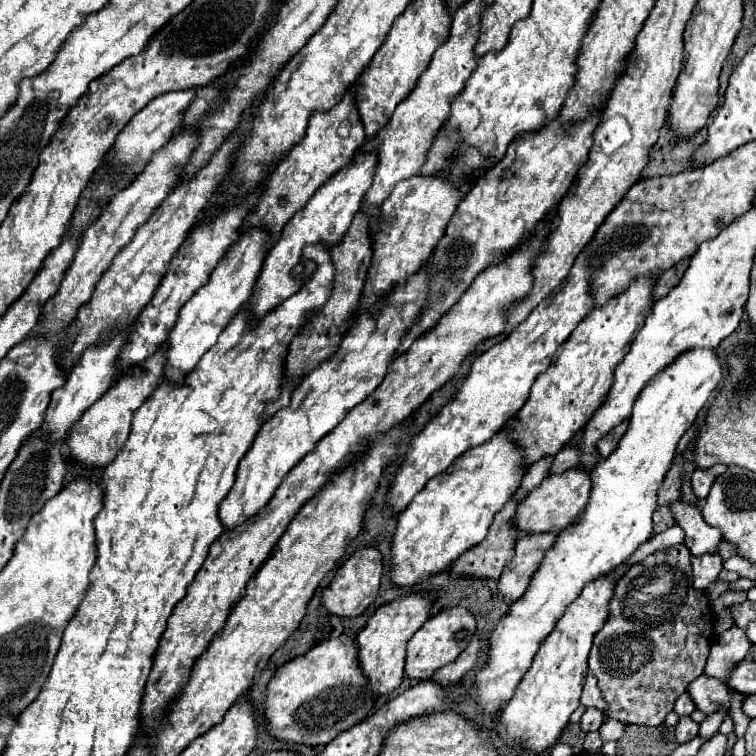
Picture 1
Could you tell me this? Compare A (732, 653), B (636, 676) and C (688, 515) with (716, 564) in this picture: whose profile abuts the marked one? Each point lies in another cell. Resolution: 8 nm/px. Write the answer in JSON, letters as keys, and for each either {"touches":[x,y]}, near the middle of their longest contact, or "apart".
{"A":"apart","B":{"touches":[691,578]},"C":{"touches":[705,554]}}

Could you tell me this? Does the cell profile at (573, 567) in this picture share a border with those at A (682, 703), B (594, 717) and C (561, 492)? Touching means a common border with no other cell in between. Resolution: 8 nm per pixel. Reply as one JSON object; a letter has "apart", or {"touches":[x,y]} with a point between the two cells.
{"A":"apart","B":"apart","C":{"touches":[586,503]}}

